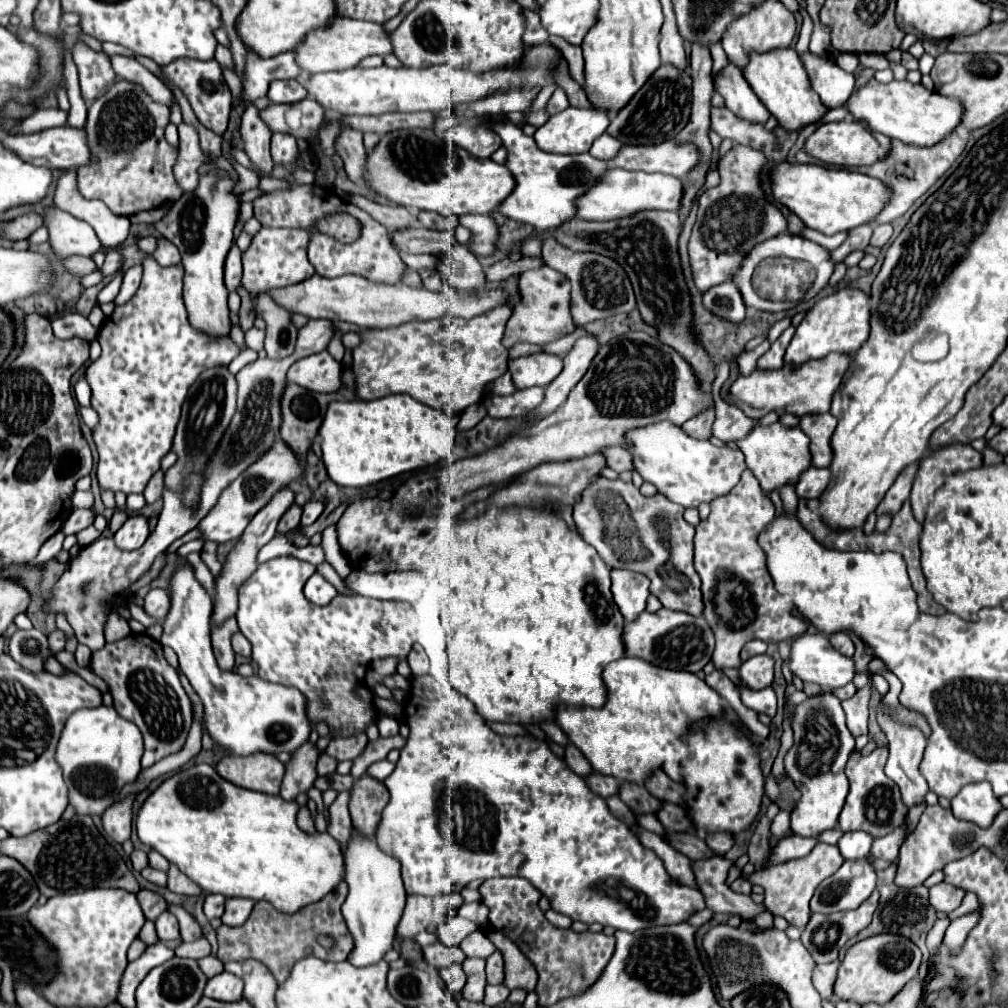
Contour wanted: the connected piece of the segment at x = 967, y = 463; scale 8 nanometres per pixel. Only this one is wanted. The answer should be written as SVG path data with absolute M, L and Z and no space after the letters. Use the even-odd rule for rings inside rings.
M952 445L944 447L938 453L932 453L920 463L920 471L914 479L914 487L910 493L910 503L912 511L918 523L924 523L928 505L936 493L936 489L944 483L946 477L966 471L966 469L976 469L982 467L982 455L974 451L970 445Z

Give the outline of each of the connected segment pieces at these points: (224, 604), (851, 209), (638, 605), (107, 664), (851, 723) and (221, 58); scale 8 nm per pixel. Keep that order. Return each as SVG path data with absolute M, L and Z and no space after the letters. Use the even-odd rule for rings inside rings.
M282 489L278 491L272 501L262 507L254 519L250 521L250 525L246 527L246 531L242 533L238 545L232 547L232 551L228 553L224 565L222 565L222 571L216 579L216 587L214 587L214 613L212 613L212 621L226 621L226 617L234 617L236 611L238 611L238 589L242 587L242 583L246 583L252 573L258 569L258 563L256 563L256 555L258 555L258 549L262 549L262 545L266 545L274 535L276 535L276 527L278 527L278 521L280 517L284 515L284 511L294 503L294 493L290 489Z
M776 163L770 171L770 183L774 201L782 203L794 215L798 215L806 227L816 229L824 235L850 231L858 225L870 223L890 197L890 189L874 177L844 169L826 169L814 163Z
M626 569L612 571L614 601L626 621L634 621L634 617L638 617L638 613L646 609L646 599L650 595L648 585L650 581L642 573Z
M130 633L130 637L106 643L100 651L94 651L90 667L110 685L114 709L124 719L136 723L142 731L142 769L152 767L156 761L178 753L184 747L192 725L192 703L180 685L176 669L164 659L162 645L158 641L146 633Z
M866 685L860 689L854 697L842 701L842 707L846 711L846 723L854 737L868 735L868 703L870 703L872 685Z
M218 45L218 49L216 49L216 61L218 61L222 67L228 67L228 69L234 71L234 61L232 61L232 57L230 57L230 51L228 51L224 45Z

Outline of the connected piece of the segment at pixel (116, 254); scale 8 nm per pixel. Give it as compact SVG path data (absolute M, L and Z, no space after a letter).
M108 251L106 253L106 261L104 261L104 265L100 267L100 273L104 275L104 277L110 277L110 275L114 275L116 271L120 271L122 269L122 253L120 251Z

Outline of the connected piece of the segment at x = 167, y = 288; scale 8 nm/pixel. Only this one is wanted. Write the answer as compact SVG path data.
M146 255L142 261L144 277L138 293L134 293L126 305L116 305L112 317L108 317L100 327L98 343L102 347L102 355L86 369L86 381L92 387L92 407L100 417L98 425L92 429L92 439L100 455L96 469L98 483L102 489L124 491L126 495L142 493L150 477L160 469L160 459L172 447L174 431L180 419L180 405L186 399L188 387L204 369L228 365L240 353L232 339L208 343L206 335L190 327L182 301L182 265L160 267L152 259L152 255Z

